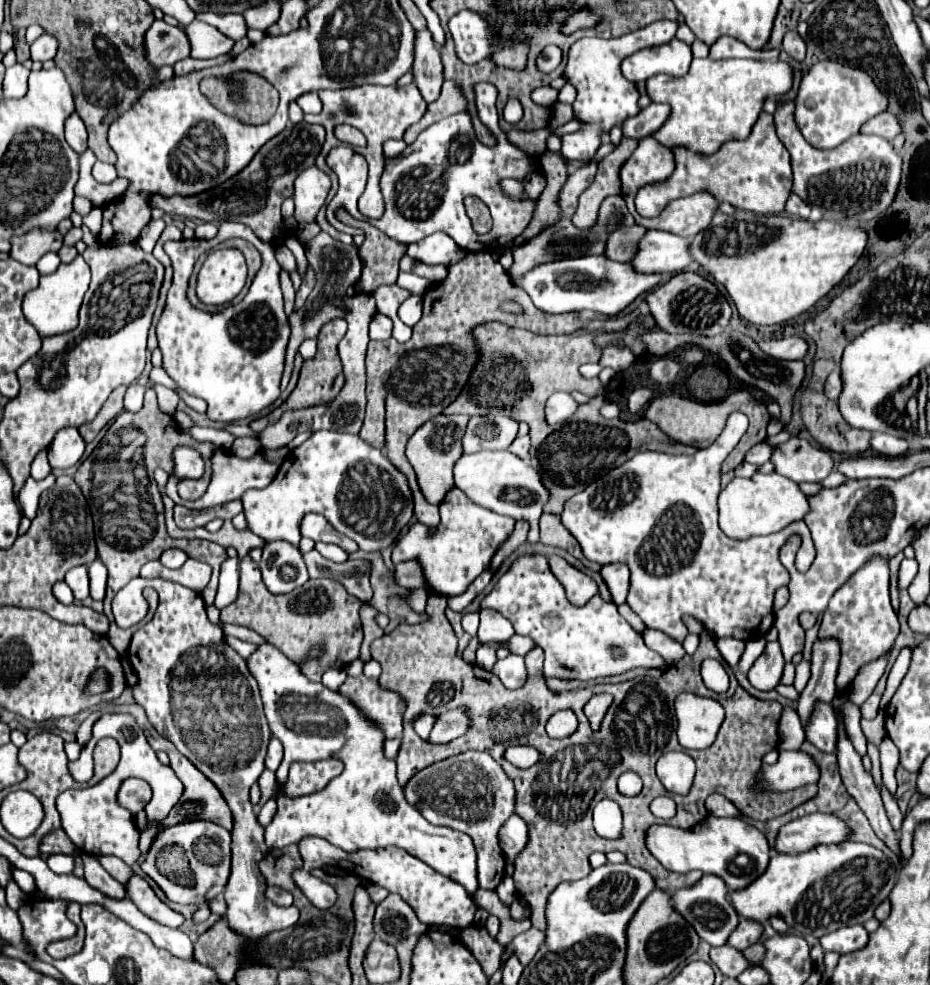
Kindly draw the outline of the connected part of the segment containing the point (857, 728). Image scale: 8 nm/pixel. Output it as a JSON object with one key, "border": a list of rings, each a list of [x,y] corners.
{"border":[[[847,701],[847,703],[843,703],[841,711],[843,711],[843,715],[845,715],[847,735],[849,735],[851,743],[853,743],[853,747],[855,747],[855,751],[857,751],[861,757],[865,757],[865,755],[867,755],[867,739],[865,739],[865,735],[863,735],[863,731],[861,731],[861,711],[859,711],[859,707],[857,707],[855,703]]]}

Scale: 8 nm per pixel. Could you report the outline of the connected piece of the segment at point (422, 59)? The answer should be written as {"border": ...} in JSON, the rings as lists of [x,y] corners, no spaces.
{"border":[[[417,31],[415,37],[415,61],[413,61],[413,79],[421,97],[431,103],[439,97],[443,85],[443,65],[439,49],[433,45],[431,33]]]}

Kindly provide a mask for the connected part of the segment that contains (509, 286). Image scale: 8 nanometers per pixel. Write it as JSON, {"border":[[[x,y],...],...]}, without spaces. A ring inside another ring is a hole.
{"border":[[[489,251],[469,252],[465,259],[449,267],[449,275],[445,281],[441,281],[437,287],[431,287],[423,297],[423,317],[413,327],[413,337],[407,343],[399,343],[394,338],[390,341],[370,340],[366,354],[367,377],[371,371],[383,371],[383,407],[387,409],[385,425],[385,451],[389,461],[407,477],[407,485],[413,493],[415,503],[415,517],[419,523],[427,525],[429,529],[439,527],[439,509],[435,505],[427,505],[423,495],[419,493],[419,485],[415,483],[413,467],[407,463],[407,457],[403,455],[407,439],[427,421],[439,415],[453,399],[459,395],[461,387],[465,385],[463,379],[467,379],[467,371],[473,369],[473,365],[461,365],[451,351],[459,351],[459,347],[469,347],[471,343],[471,327],[487,323],[487,321],[503,321],[505,325],[517,327],[521,323],[527,331],[539,333],[539,335],[559,335],[559,333],[573,333],[577,331],[583,321],[575,313],[563,313],[563,315],[551,315],[545,311],[539,311],[529,295],[509,280],[507,271],[499,262],[494,261]],[[505,301],[513,301],[521,305],[523,313],[505,313],[501,305]]]}

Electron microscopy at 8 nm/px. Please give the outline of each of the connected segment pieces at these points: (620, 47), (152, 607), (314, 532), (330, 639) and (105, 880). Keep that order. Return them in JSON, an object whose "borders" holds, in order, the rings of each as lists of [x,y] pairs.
{"borders":[[[[661,19],[655,21],[643,29],[637,29],[633,33],[627,33],[617,39],[599,39],[599,37],[583,37],[575,41],[569,49],[569,59],[563,71],[563,77],[567,83],[571,83],[577,89],[577,99],[573,103],[573,117],[585,125],[597,125],[599,131],[609,133],[613,127],[621,125],[623,119],[633,117],[639,113],[637,99],[639,93],[633,83],[621,77],[619,63],[625,59],[631,51],[639,51],[645,47],[661,45],[675,37],[679,23]]],[[[146,588],[144,590],[144,596],[148,601],[149,610],[144,620],[141,621],[140,627],[146,624],[147,622],[149,622],[153,618],[153,615],[157,609],[158,601],[159,601],[158,594],[153,588]]],[[[307,513],[301,523],[299,523],[299,531],[303,537],[309,537],[313,541],[323,541],[323,543],[335,543],[339,547],[343,547],[347,553],[357,549],[357,543],[347,539],[345,535],[339,535],[331,523],[327,523],[327,519],[323,519],[323,515],[317,513]]],[[[245,557],[239,563],[239,571],[239,595],[227,609],[221,609],[221,623],[235,623],[257,631],[267,643],[275,645],[283,655],[295,661],[303,659],[313,643],[325,641],[325,655],[321,659],[303,661],[303,673],[311,681],[321,681],[321,675],[327,669],[347,667],[353,659],[359,657],[359,647],[363,641],[359,609],[363,603],[349,597],[337,581],[311,579],[289,595],[271,595],[261,581],[261,573],[255,561]]],[[[85,855],[85,881],[91,887],[107,893],[109,897],[119,897],[119,899],[125,897],[125,891],[123,891],[125,885],[121,885],[117,879],[113,879],[93,855]]]]}

